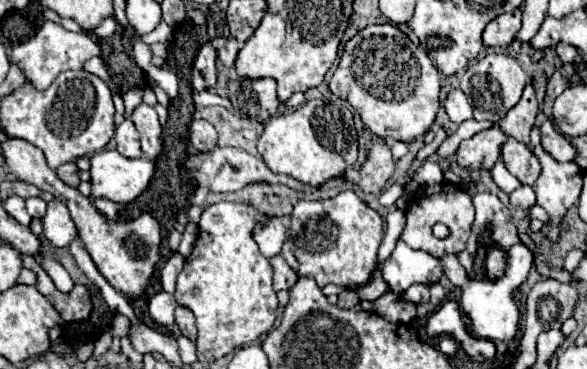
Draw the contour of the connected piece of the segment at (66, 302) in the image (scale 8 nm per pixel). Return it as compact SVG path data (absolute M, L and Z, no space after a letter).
M22 254L22 264L24 264L24 268L28 268L36 274L36 288L54 304L54 308L60 312L64 322L82 322L90 316L92 302L90 302L90 294L88 294L86 286L76 284L70 294L64 294L54 286L50 276L46 272L42 272L42 268L34 262L32 256L28 258L26 254Z

